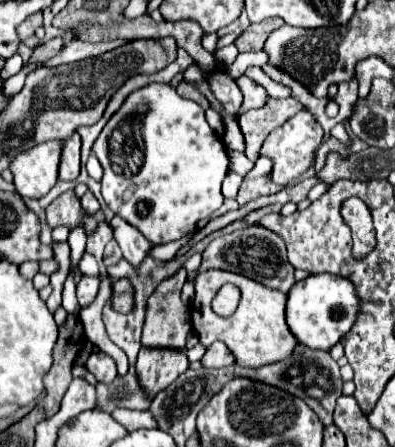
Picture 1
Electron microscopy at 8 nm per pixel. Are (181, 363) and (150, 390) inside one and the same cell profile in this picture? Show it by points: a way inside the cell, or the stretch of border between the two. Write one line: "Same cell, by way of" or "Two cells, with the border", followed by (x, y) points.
Same cell, by way of (162, 374), (158, 386)

